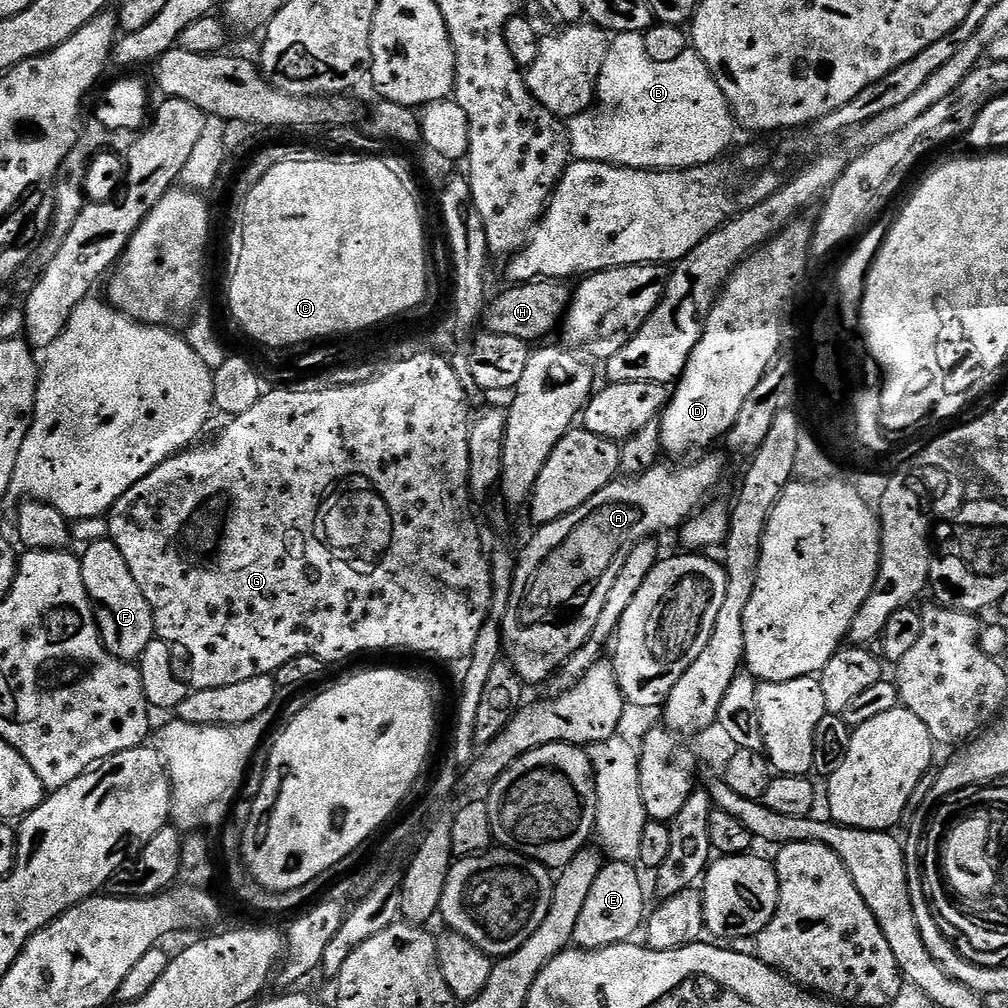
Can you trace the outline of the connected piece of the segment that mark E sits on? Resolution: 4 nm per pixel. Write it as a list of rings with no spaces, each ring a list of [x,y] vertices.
[[[612,860],[605,863],[604,868],[594,878],[594,887],[586,897],[586,903],[582,906],[582,914],[578,917],[578,926],[574,926],[574,938],[572,944],[578,948],[605,948],[611,944],[622,944],[633,939],[632,936],[641,931],[646,920],[646,907],[644,908],[644,884],[640,881],[641,873],[631,863],[623,860]]]

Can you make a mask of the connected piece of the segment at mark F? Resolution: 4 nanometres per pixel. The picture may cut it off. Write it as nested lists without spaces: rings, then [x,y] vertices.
[[[107,538],[94,541],[83,549],[80,565],[82,582],[94,605],[100,641],[112,656],[129,662],[139,661],[146,646],[150,646],[156,636],[156,627],[150,602],[146,602],[146,594],[138,590],[138,582],[134,582],[134,574],[130,574],[130,566],[126,566],[122,550],[118,550],[118,546],[114,546],[114,542]]]

